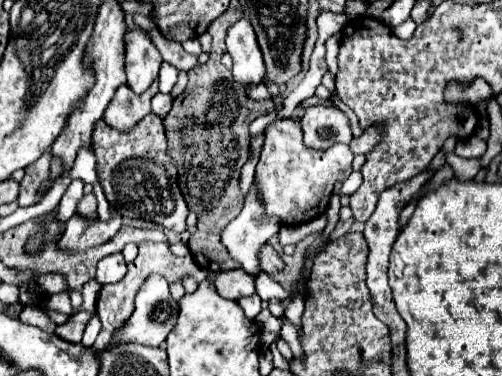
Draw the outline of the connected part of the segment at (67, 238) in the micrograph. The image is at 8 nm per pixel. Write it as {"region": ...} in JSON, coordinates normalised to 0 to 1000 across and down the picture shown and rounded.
{"region":[[[225,559],[225,580],[205,590],[205,585],[165,585],[165,574],[145,569],[145,580],[129,601],[129,622],[122,633],[122,660],[133,665],[169,665],[177,654],[205,649],[221,638],[233,612],[241,606],[241,574]]]}

